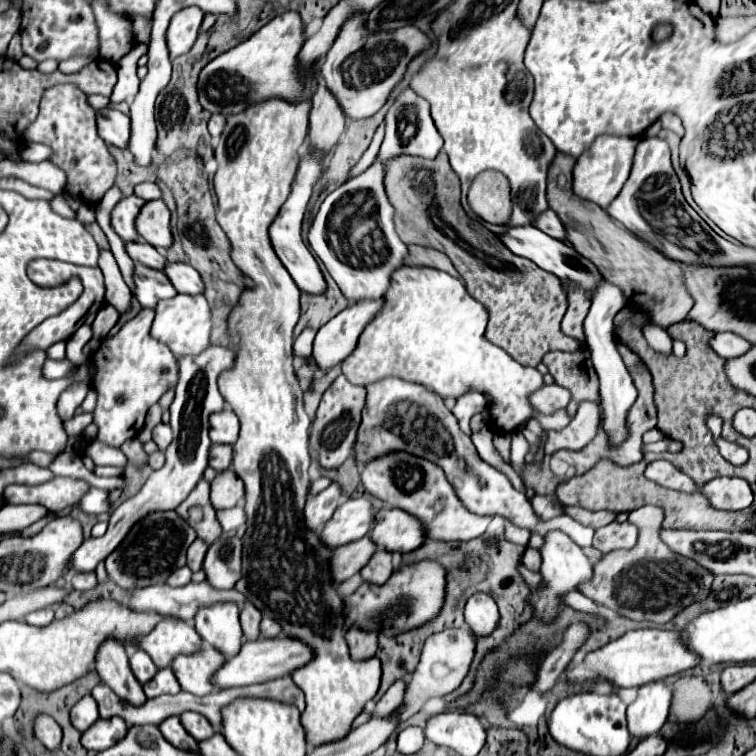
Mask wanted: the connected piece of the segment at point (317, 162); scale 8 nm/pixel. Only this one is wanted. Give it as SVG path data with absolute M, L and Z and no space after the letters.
M303 150L301 154L301 162L297 168L297 176L295 176L295 184L291 188L291 194L287 198L287 202L281 206L277 218L273 220L273 224L269 226L269 240L273 250L277 252L277 258L281 260L281 264L287 268L287 272L291 274L291 278L295 280L295 284L299 286L301 292L309 294L309 296L321 296L327 290L327 282L319 270L317 258L313 256L313 252L305 246L303 238L301 238L301 222L303 222L303 214L307 208L307 202L311 198L311 190L313 184L319 180L325 164L323 164L325 156L319 152L311 152L311 150Z

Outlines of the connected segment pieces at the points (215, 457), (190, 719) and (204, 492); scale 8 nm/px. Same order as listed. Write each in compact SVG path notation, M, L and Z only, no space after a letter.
M213 444L211 446L211 468L217 472L223 472L231 466L233 460L233 448L227 444Z
M183 712L181 716L181 722L185 726L185 730L199 742L199 740L205 740L205 738L211 738L215 734L213 726L209 724L209 720L197 712Z
M201 480L175 512L187 520L187 524L197 532L197 538L201 538L205 544L213 544L213 540L221 536L221 524L217 522L215 508L209 500L209 482Z

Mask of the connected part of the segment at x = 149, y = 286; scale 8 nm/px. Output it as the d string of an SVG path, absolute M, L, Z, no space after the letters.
M135 264L133 280L135 280L135 298L141 304L141 308L155 308L159 300L173 298L177 294L177 290L171 286L171 282L161 270Z

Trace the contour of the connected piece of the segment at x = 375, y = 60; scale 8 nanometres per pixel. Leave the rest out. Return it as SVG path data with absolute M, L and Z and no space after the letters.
M365 12L363 16L351 16L347 24L339 30L339 36L325 56L321 66L321 76L327 88L335 92L339 104L343 104L343 114L351 120L361 120L373 116L387 100L391 88L403 78L409 60L429 46L429 38L415 26L403 26L397 30L367 32Z

